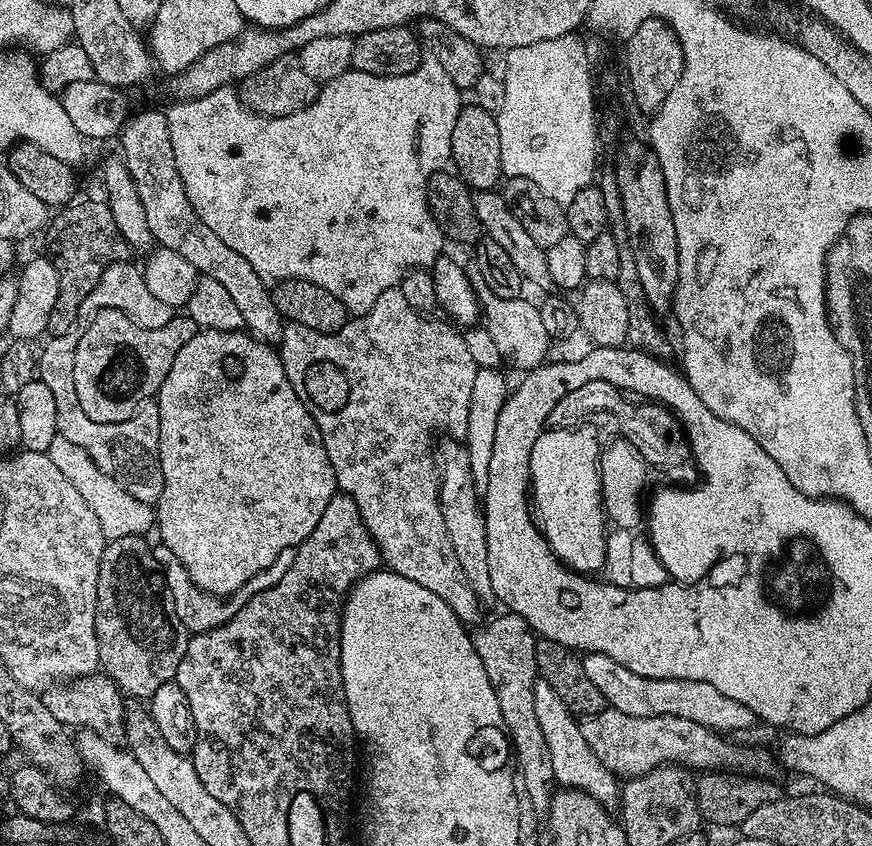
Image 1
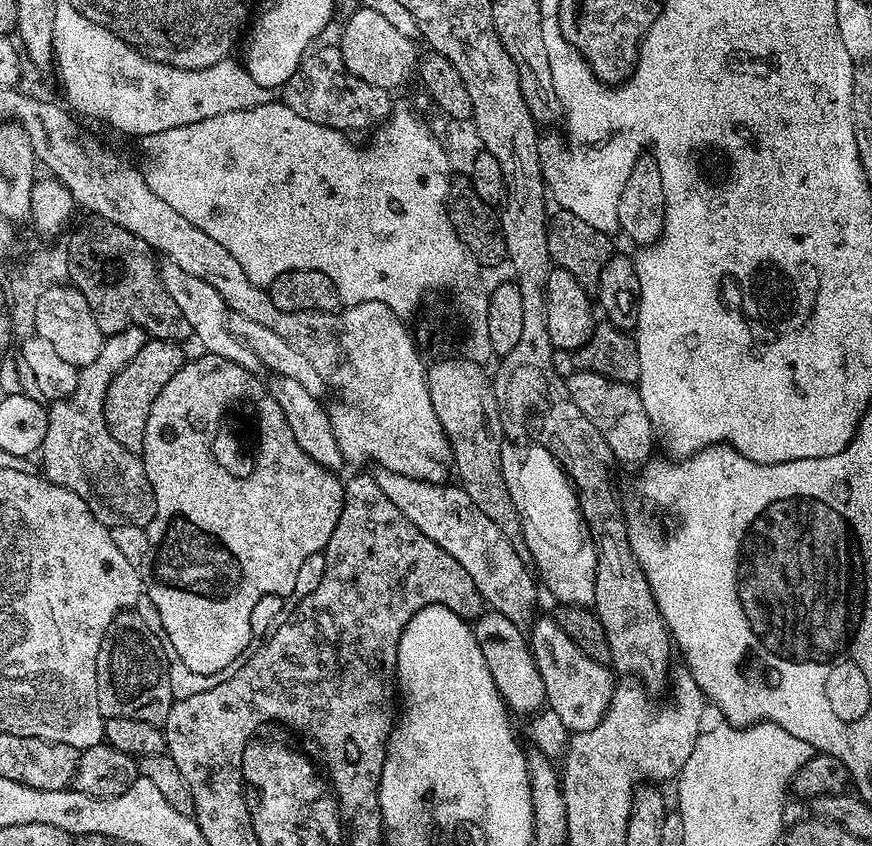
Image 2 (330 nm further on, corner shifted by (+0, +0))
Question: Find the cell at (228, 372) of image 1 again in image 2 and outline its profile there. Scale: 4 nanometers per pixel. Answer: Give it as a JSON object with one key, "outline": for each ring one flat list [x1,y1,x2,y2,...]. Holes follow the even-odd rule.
{"outline":[[199,354,199,355,200,355,200,356,196,356,196,357,194,357,194,358,193,358,193,360,192,360,192,357,191,357,191,359,189,359,189,360,188,360,188,361,187,361,187,362,186,362,186,363,184,363,184,365,182,365,182,366,181,366,181,368,180,368,180,369,179,369,179,370,178,370,178,374,174,374,174,378,170,378,170,382,166,382,166,386,162,386,162,394,158,394,158,398,154,398,154,406,150,406,150,418,146,418,146,438,145,438,145,439,144,439,144,451,143,451,143,453,142,453,142,459,143,459,143,461,144,461,144,469,145,469,145,470,146,470,146,478,150,478,150,486,151,486,151,487,152,487,152,489,153,489,153,490,154,490,154,498,155,498,155,499,156,499,156,513,155,513,155,514,154,514,154,518,153,518,153,519,152,519,152,523,151,523,151,524,149,524,149,525,147,525,147,528,146,528,146,531,147,531,147,533,148,533,148,558,147,558,147,561,146,561,146,571,145,571,145,572,144,572,144,573,143,573,143,576,142,576,142,584,143,584,143,587,144,587,144,588,145,588,145,589,146,589,146,595,148,595,148,597,149,597,149,598,150,598,150,600,151,600,151,601,152,601,152,602,154,602,154,607,155,607,155,609,156,609,156,610,158,610,158,615,159,615,159,617,160,617,160,619,161,619,161,630,162,630,162,633,163,633,163,632,164,632,164,633,166,633,166,634,170,634,170,635,172,635,172,642,173,642,173,644,175,644,175,646,176,646,176,652,175,652,175,653,174,653,174,654,175,654,175,655,176,655,176,656,177,656,177,657,178,657,178,658,180,658,180,659,182,659,182,660,183,660,183,661,185,661,185,662,186,662,186,664,187,664,187,665,189,665,189,666,190,666,190,670,194,670,194,672,195,672,195,673,196,673,196,674,200,674,200,675,206,675,206,674,207,674,207,673,210,673,210,671,211,671,211,670,213,670,213,669,216,669,216,668,220,668,220,665,224,665,224,664,227,664,227,663,228,663,228,661,229,661,229,659,230,659,230,658,231,658,231,657,233,657,233,656,236,656,236,652,239,652,239,653,240,653,240,654,241,654,241,655,243,655,243,656,244,656,244,655,245,655,245,653,247,653,247,652,248,652,248,651,249,651,249,648,248,648,248,643,250,643,250,642,251,642,251,640,252,640,252,611,254,611,254,610,255,610,255,608,256,608,256,607,258,607,258,606,259,606,259,604,260,604,260,600,264,600,264,599,266,599,266,598,267,598,267,596,285,596,285,598,288,598,288,597,291,597,291,595,292,595,292,591,293,591,293,590,294,590,294,581,296,581,296,579,298,579,298,570,299,570,299,568,300,568,300,567,302,567,302,562,306,562,306,558,310,558,310,554,318,554,318,553,319,553,319,552,323,552,323,550,324,550,324,547,325,547,325,546,326,546,326,542,330,542,330,534,334,534,334,526,338,526,338,514,342,514,342,502,343,502,343,501,344,501,344,485,343,485,343,483,342,483,342,480,341,480,341,477,339,477,339,478,338,478,338,477,336,477,336,476,339,476,339,475,337,475,337,473,336,473,336,472,335,472,335,471,332,471,332,470,329,470,329,469,326,469,326,468,323,468,323,467,322,467,322,466,318,466,318,462,314,462,314,458,310,458,310,454,306,454,306,450,302,450,302,446,298,446,298,441,297,441,297,440,296,440,296,439,295,439,295,438,294,438,294,434,290,434,290,426,289,426,289,425,288,425,288,423,287,423,287,422,286,422,286,414,282,414,282,406,278,406,278,402,274,402,274,398,273,398,273,397,272,397,272,395,271,395,271,394,269,394,269,393,268,393,268,389,267,389,267,387,266,387,266,384,265,384,265,381,264,381,264,380,263,380,263,379,262,379,262,380,261,380,261,381,260,381,260,379,261,379,261,377,260,377,260,376,259,376,259,375,256,375,256,374,253,374,253,373,250,373,250,372,248,372,248,371,247,371,247,370,246,370,246,369,245,369,245,368,243,368,243,367,242,367,242,366,238,366,238,365,237,365,237,364,235,364,235,363,234,363,234,362,230,362,230,361,229,361,229,360,227,360,227,359,226,359,226,358,218,358,218,357,217,357,217,356,210,356,210,355,207,355,207,354],[174,438,176,438,176,440,178,440,178,438,182,438,182,440,184,440,184,438,188,438,188,452,170,452,170,450,168,450,168,446,170,446,170,444,174,444]]}

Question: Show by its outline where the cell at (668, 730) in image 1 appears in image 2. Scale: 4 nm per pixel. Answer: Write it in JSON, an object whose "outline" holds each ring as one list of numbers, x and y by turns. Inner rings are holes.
{"outline":[[551,615,542,616,533,619,527,638,531,663,535,672,542,674,542,686,546,686,544,699,547,707,558,714,569,733,590,730,602,722,612,701,613,669,607,664,594,662,594,658,586,658,586,654,582,654,566,634,562,634,556,619]]}

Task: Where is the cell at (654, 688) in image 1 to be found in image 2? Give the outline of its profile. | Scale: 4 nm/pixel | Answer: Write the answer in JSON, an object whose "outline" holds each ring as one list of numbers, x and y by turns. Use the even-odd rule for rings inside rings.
{"outline":[[505,442,502,446,502,478,506,482,506,490,510,490,510,498,514,498,514,506,520,515,523,540,530,550,531,563,538,573,539,583,543,587,545,584,549,594,560,604,573,604,578,608,594,605,596,570,592,545,586,535,584,519,576,501,576,491,572,488,564,469,540,444]]}

